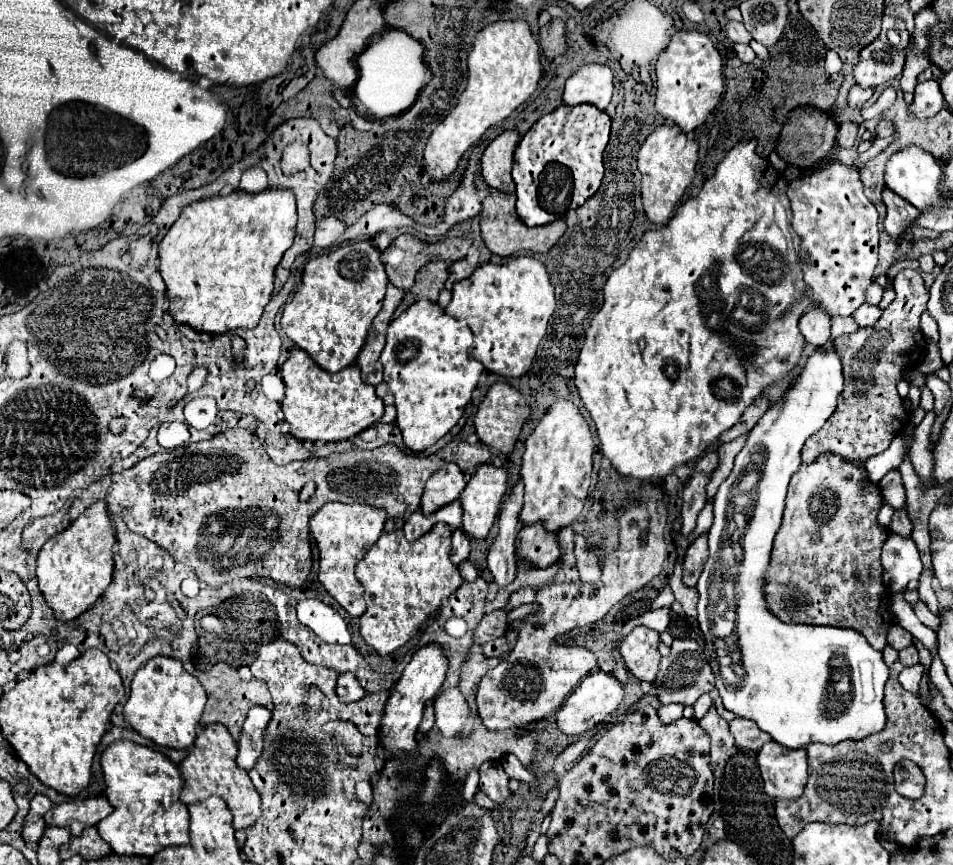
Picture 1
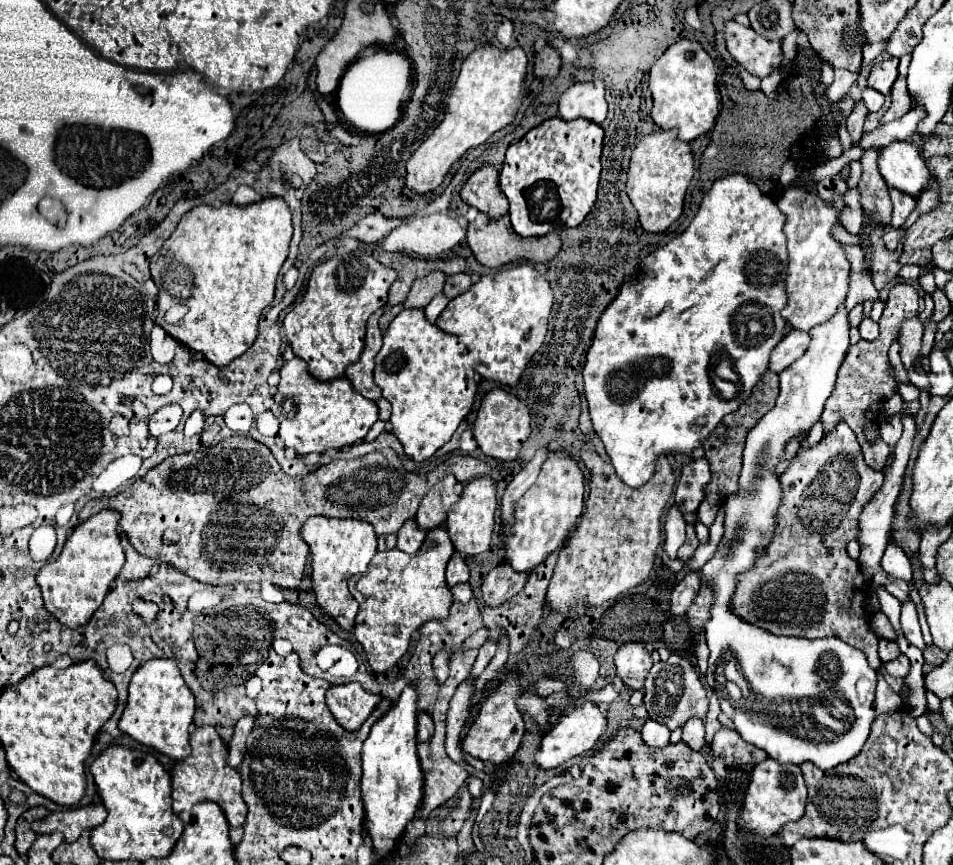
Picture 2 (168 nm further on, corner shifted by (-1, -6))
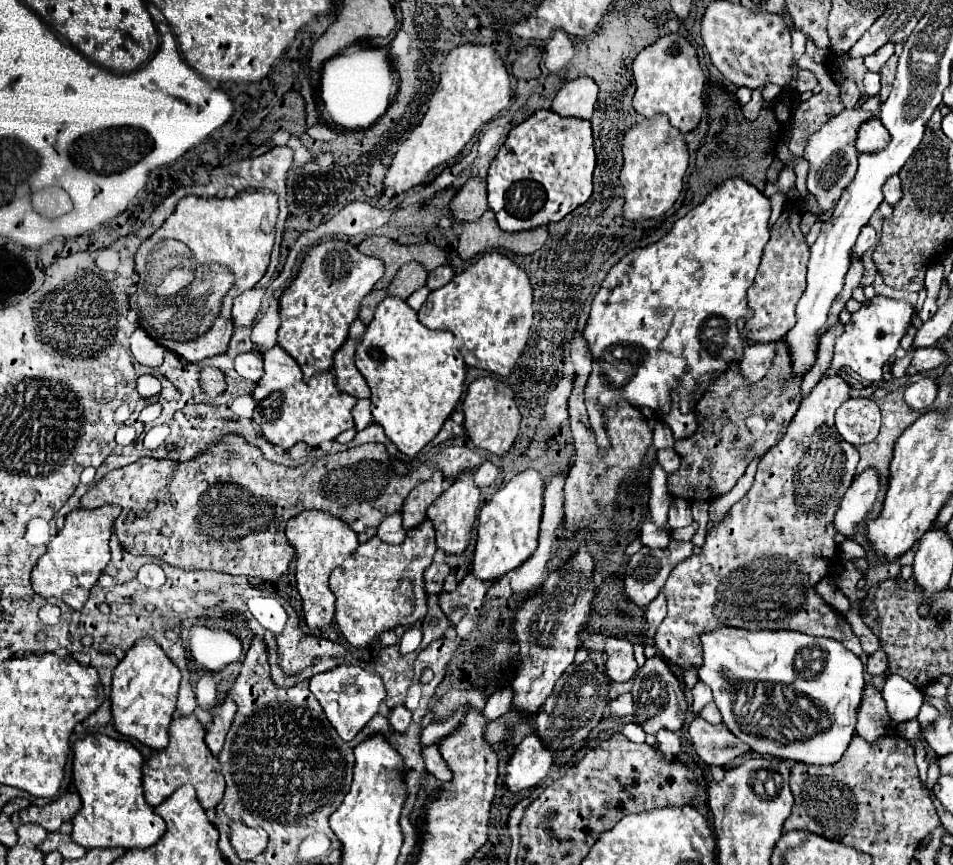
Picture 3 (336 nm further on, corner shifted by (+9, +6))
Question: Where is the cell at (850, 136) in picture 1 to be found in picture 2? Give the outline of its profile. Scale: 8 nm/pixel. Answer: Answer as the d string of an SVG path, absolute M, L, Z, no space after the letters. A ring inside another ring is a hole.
M858 102L858 104L854 106L854 110L850 112L848 120L846 120L846 126L848 126L850 138L852 138L852 142L854 142L854 144L858 144L858 142L860 142L860 138L862 138L862 126L864 126L866 114L868 114L866 106L864 106L862 102Z

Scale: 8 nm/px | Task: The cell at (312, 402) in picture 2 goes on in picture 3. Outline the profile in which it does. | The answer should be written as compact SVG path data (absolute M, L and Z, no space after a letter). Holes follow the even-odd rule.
M280 346L264 352L264 376L258 380L252 398L256 400L252 420L260 426L264 438L282 450L290 450L298 442L316 448L320 442L336 440L340 432L354 426L350 412L356 404L356 398L338 394L334 386L334 374L318 372L304 380L300 366Z

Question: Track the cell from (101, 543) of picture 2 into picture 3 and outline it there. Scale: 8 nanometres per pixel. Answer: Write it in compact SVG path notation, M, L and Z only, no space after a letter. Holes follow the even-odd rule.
M102 506L94 510L72 510L66 516L64 528L54 536L50 542L46 554L38 560L38 564L32 570L32 588L42 598L60 598L70 608L78 610L88 600L90 588L98 582L100 574L104 572L106 564L110 562L110 548L108 540L112 536L114 520L118 518L120 508L118 506Z

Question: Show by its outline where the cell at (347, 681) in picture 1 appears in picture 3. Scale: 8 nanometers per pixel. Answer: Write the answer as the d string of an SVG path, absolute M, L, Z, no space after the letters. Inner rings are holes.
M340 664L324 674L312 676L310 690L318 698L326 718L336 728L338 736L346 742L350 742L368 724L368 720L378 712L382 700L386 698L386 690L380 674L362 670L360 666L350 666L350 664Z

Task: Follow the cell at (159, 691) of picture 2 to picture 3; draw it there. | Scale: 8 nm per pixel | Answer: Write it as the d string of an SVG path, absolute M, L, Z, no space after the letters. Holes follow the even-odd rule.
M148 636L136 640L126 656L118 662L112 676L112 720L114 728L130 738L136 738L152 750L162 750L168 744L168 726L176 710L180 670L170 662L162 648Z

